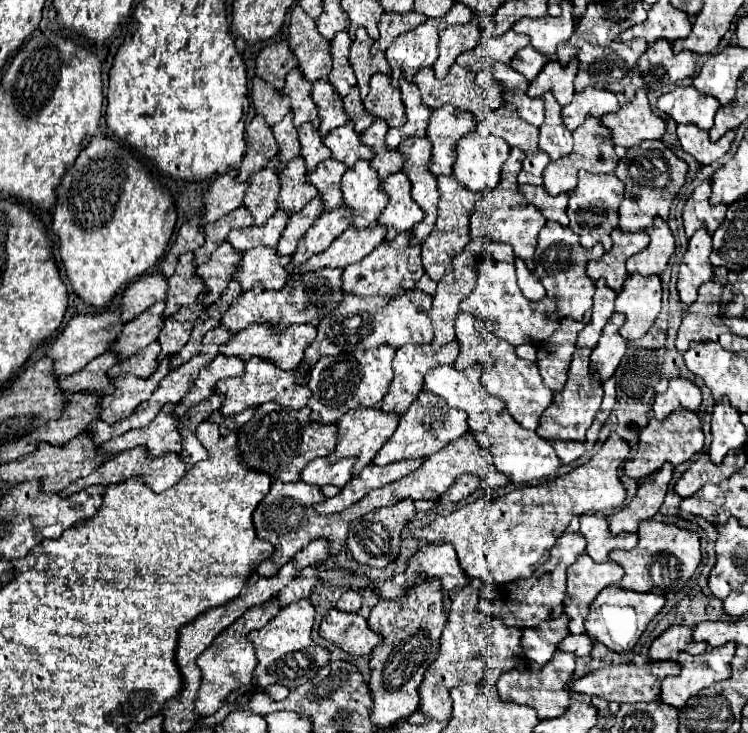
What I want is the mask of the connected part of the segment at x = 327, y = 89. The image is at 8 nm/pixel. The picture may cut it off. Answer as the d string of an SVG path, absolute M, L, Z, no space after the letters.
M320 80L320 82L312 84L310 98L314 100L314 104L318 108L320 136L326 136L336 126L344 126L344 122L348 122L344 118L344 108L340 106L342 100L336 98L336 92L332 90L332 86L328 86L326 80Z

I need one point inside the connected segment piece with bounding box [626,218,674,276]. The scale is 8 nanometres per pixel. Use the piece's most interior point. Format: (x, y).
(652, 260)

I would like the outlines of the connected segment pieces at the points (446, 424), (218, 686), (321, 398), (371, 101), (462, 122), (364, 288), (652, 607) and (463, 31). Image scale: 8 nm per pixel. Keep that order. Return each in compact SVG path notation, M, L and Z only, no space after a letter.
M422 390L420 396L416 398L416 402L412 402L412 406L408 408L408 412L400 416L400 424L398 424L396 432L380 448L380 452L376 454L372 464L386 466L386 464L392 464L392 462L398 462L398 460L432 456L440 448L444 448L448 442L460 438L466 432L468 432L466 414L462 410L448 408L448 406L444 406L442 398L436 398L436 394L428 394L426 390Z
M268 600L262 606L246 610L244 616L240 616L232 626L222 630L214 642L198 656L198 668L202 670L202 686L198 690L198 700L196 700L196 712L198 714L214 714L226 696L234 690L238 690L244 684L250 684L252 680L252 670L256 668L256 654L254 646L248 642L248 632L262 628L270 618L274 618L280 612L280 606L276 606L276 600Z
M378 346L376 350L358 350L356 354L320 358L308 374L308 388L312 390L312 398L308 400L308 408L312 410L310 420L318 424L334 424L336 418L352 408L378 406L392 380L394 352L392 346Z
M388 74L372 76L370 94L364 100L364 108L374 118L382 118L390 128L402 126L406 122L400 90L392 90Z
M442 106L432 112L426 128L426 136L432 142L432 158L428 170L432 176L450 176L452 158L456 156L456 142L476 128L476 120L454 106Z
M408 232L398 234L392 242L382 242L372 254L368 254L362 262L356 262L354 266L348 266L348 270L342 272L342 292L354 294L354 296L398 296L400 292L414 288L414 284L424 274L422 262L420 262L420 246L408 246Z
M608 586L590 604L590 612L584 620L586 636L590 636L592 640L604 644L606 648L618 654L626 654L634 648L634 644L638 642L638 638L642 636L650 620L662 610L662 606L664 606L664 596L658 596L652 592L636 594L632 590L620 590L618 586Z
M464 24L464 26L452 26L444 32L440 32L440 56L436 60L434 74L436 78L444 78L448 74L448 68L454 64L454 60L466 52L472 50L480 40L480 28L474 24Z

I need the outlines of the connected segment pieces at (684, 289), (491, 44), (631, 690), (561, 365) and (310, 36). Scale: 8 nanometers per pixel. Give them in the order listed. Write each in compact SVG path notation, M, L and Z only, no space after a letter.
M696 230L696 234L688 242L688 250L682 258L678 272L678 294L684 304L696 302L698 286L714 276L714 268L708 262L710 252L712 252L712 238L704 234L704 230Z
M512 30L508 34L504 34L502 38L492 38L488 42L484 42L476 54L482 60L494 60L494 62L510 62L512 56L522 50L524 46L528 46L528 38L514 34Z
M646 662L644 666L634 666L634 664L604 666L572 682L570 690L580 692L580 694L590 694L590 696L600 696L608 702L618 702L618 704L654 702L660 696L660 682L668 676L678 676L678 674L680 674L680 666L676 666L674 662Z
M566 318L560 322L558 330L550 338L546 338L536 346L538 350L536 366L540 370L544 384L548 384L554 392L560 392L566 384L572 354L576 350L576 338L582 328L584 322Z
M294 4L290 10L288 44L298 60L298 68L308 82L326 78L332 68L332 58L328 58L328 42L320 38L316 22L304 14L304 10Z

